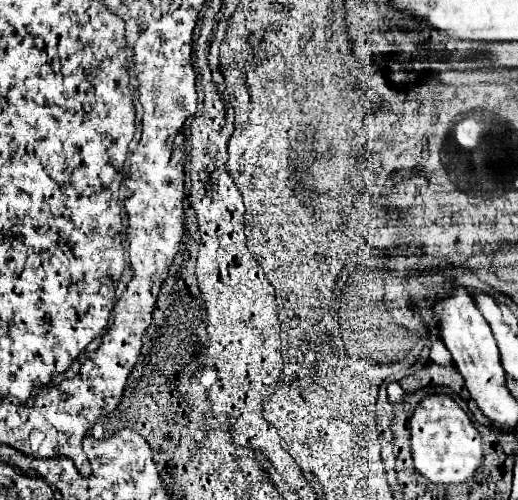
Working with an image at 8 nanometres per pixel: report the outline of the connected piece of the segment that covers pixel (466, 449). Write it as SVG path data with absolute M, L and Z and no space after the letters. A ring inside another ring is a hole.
M429 394L419 402L411 418L411 448L417 472L435 484L467 482L483 460L479 432L461 406L447 394Z

